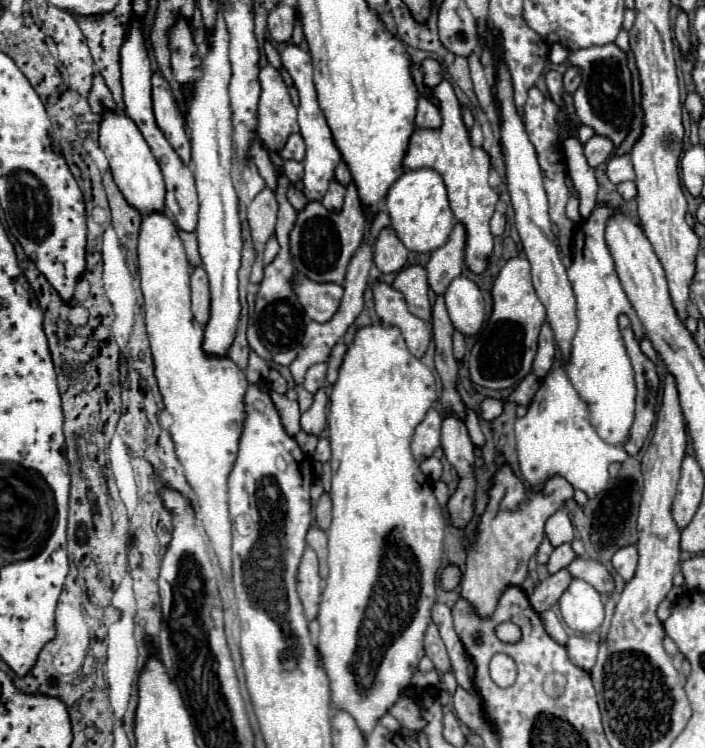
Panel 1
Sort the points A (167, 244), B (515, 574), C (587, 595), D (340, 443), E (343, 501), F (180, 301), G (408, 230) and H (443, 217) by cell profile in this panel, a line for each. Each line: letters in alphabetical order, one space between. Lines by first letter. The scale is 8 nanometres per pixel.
A F
B
C
D E
G H

